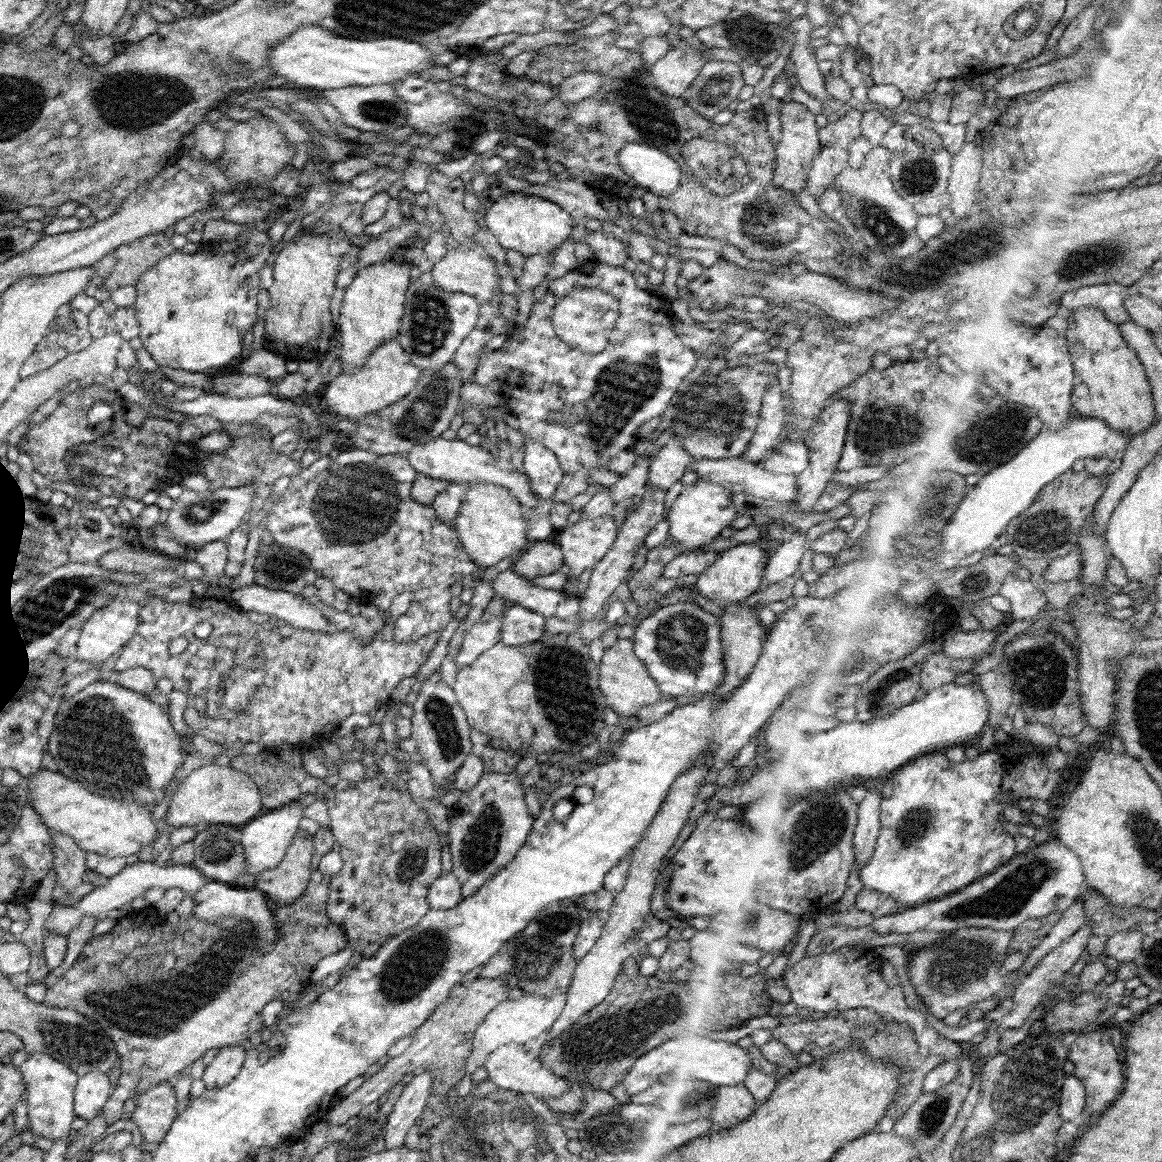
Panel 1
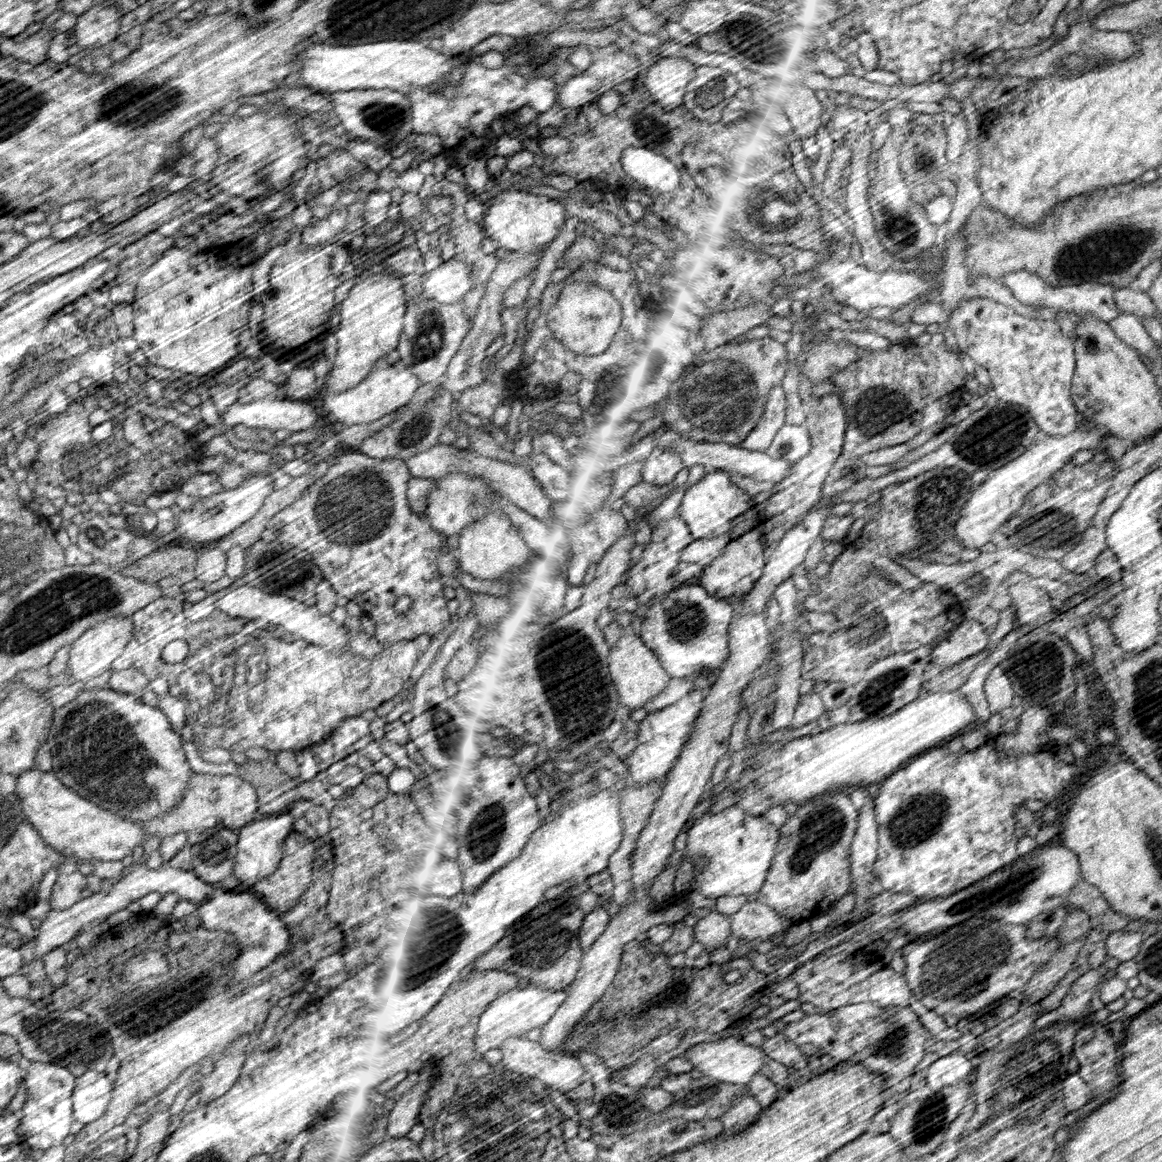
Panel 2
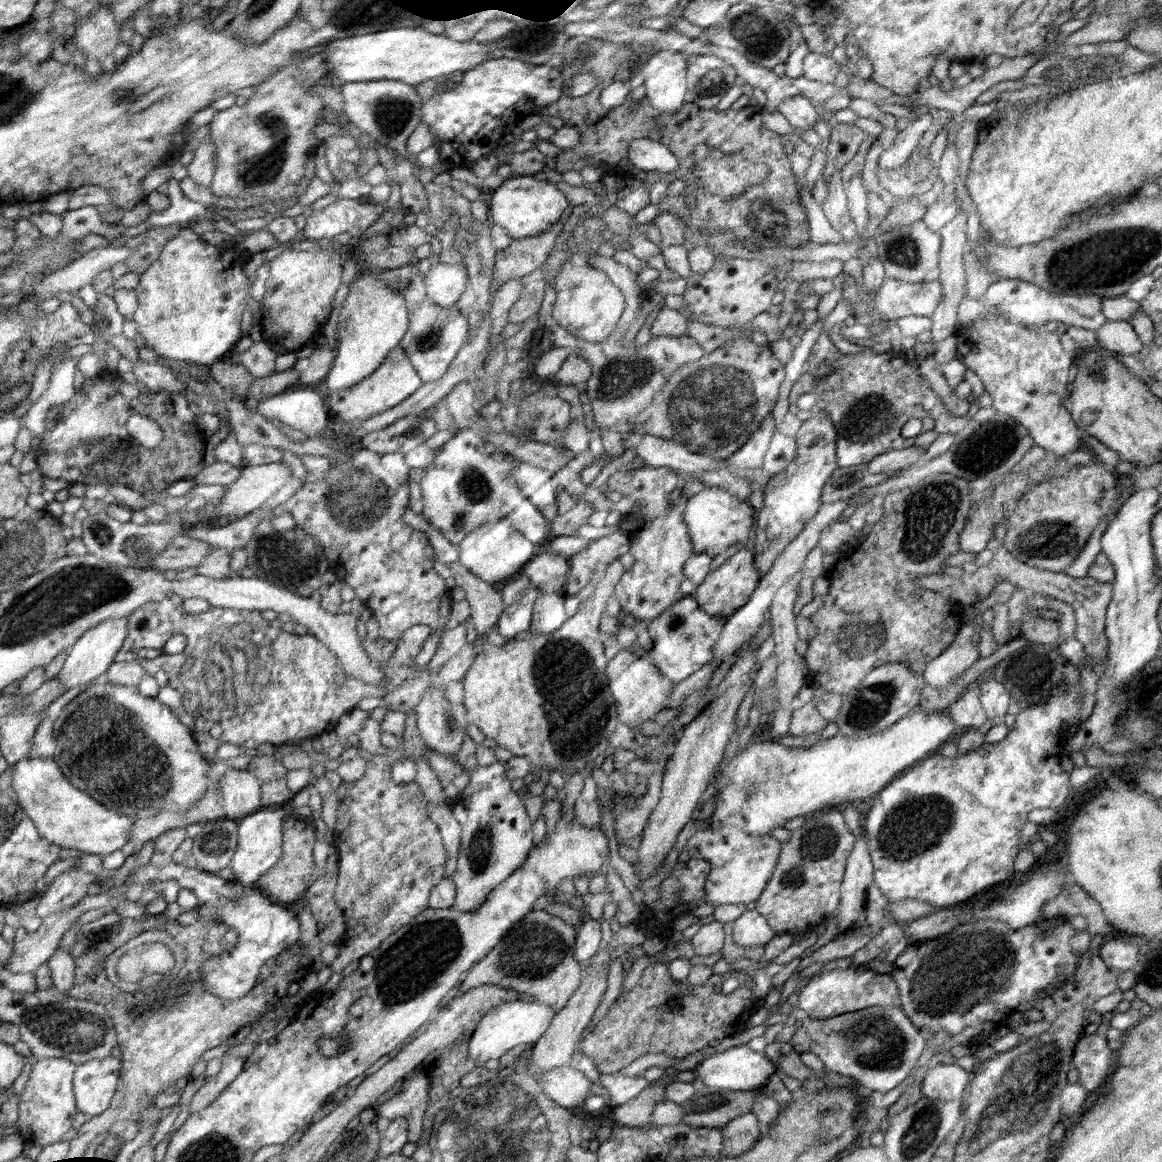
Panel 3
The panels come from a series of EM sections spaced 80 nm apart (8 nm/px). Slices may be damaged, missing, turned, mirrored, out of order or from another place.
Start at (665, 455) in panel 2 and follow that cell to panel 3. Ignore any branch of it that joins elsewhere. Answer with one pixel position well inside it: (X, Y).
(661, 542)

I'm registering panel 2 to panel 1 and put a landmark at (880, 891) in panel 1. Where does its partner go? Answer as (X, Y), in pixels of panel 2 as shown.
(881, 888)

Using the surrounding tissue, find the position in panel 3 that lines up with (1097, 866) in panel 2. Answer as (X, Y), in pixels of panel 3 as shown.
(1093, 875)

